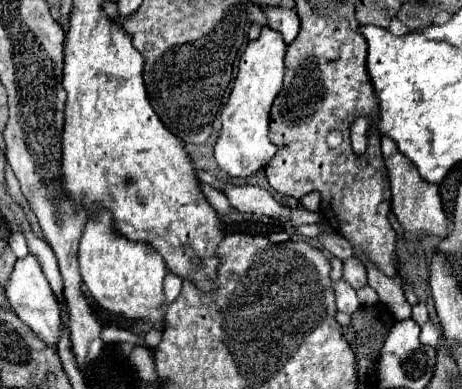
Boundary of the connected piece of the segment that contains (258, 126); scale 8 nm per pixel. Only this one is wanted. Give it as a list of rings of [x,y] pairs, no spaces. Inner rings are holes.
[[[263,28],[257,40],[251,40],[241,54],[239,72],[233,82],[231,96],[221,112],[223,128],[215,144],[215,160],[223,172],[233,178],[247,178],[263,168],[277,152],[275,144],[267,138],[269,130],[269,110],[277,94],[283,90],[285,72],[285,50],[287,44],[283,36],[271,28]]]

